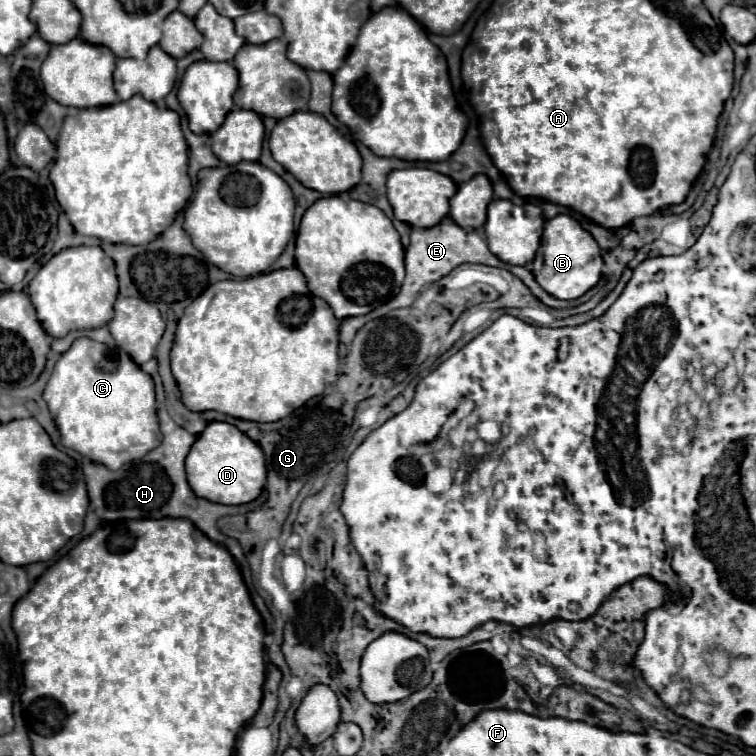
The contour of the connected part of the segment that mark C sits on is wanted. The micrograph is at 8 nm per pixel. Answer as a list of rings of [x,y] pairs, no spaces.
[[[79,337],[57,361],[43,399],[61,433],[61,445],[107,469],[115,471],[161,445],[153,379],[123,349]]]

